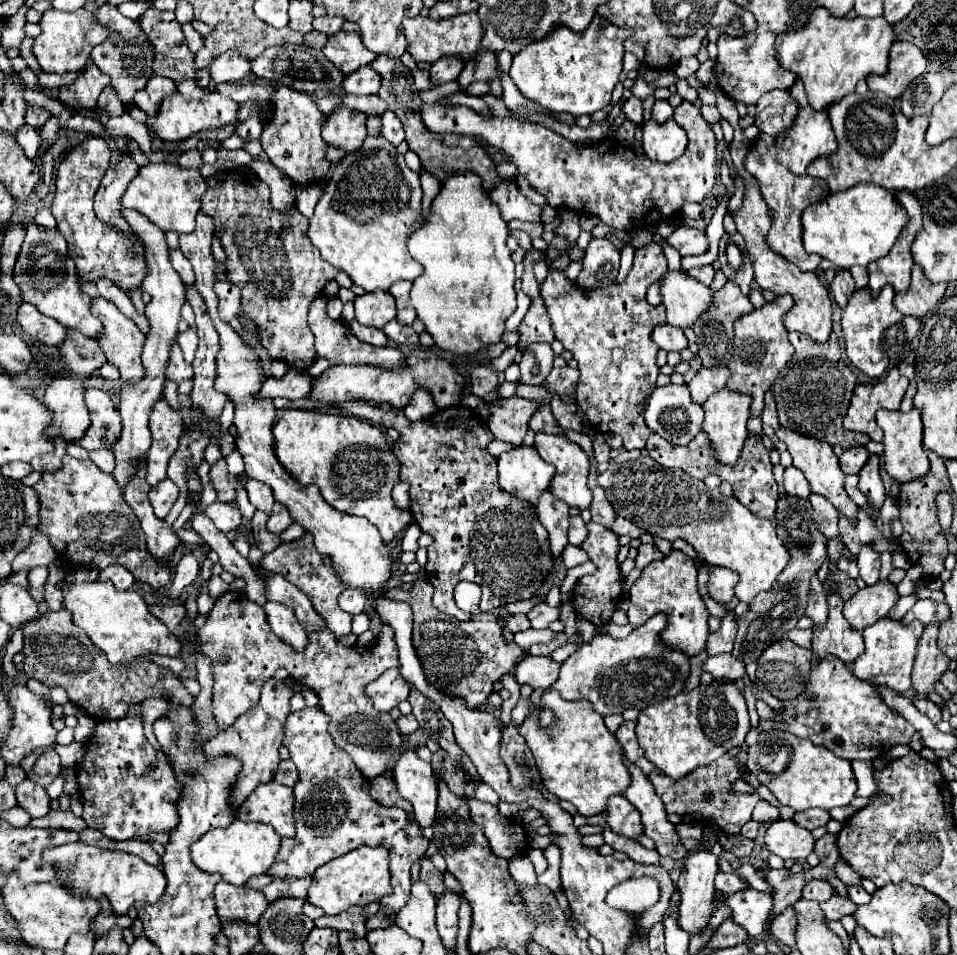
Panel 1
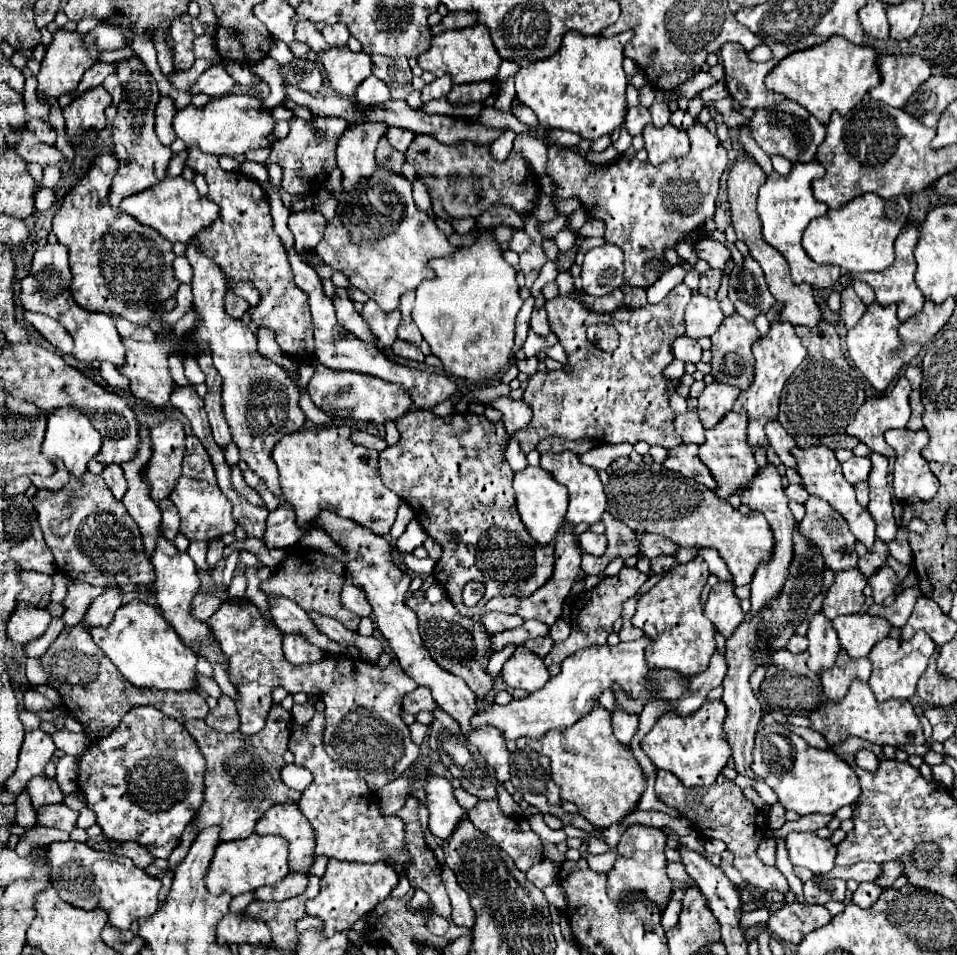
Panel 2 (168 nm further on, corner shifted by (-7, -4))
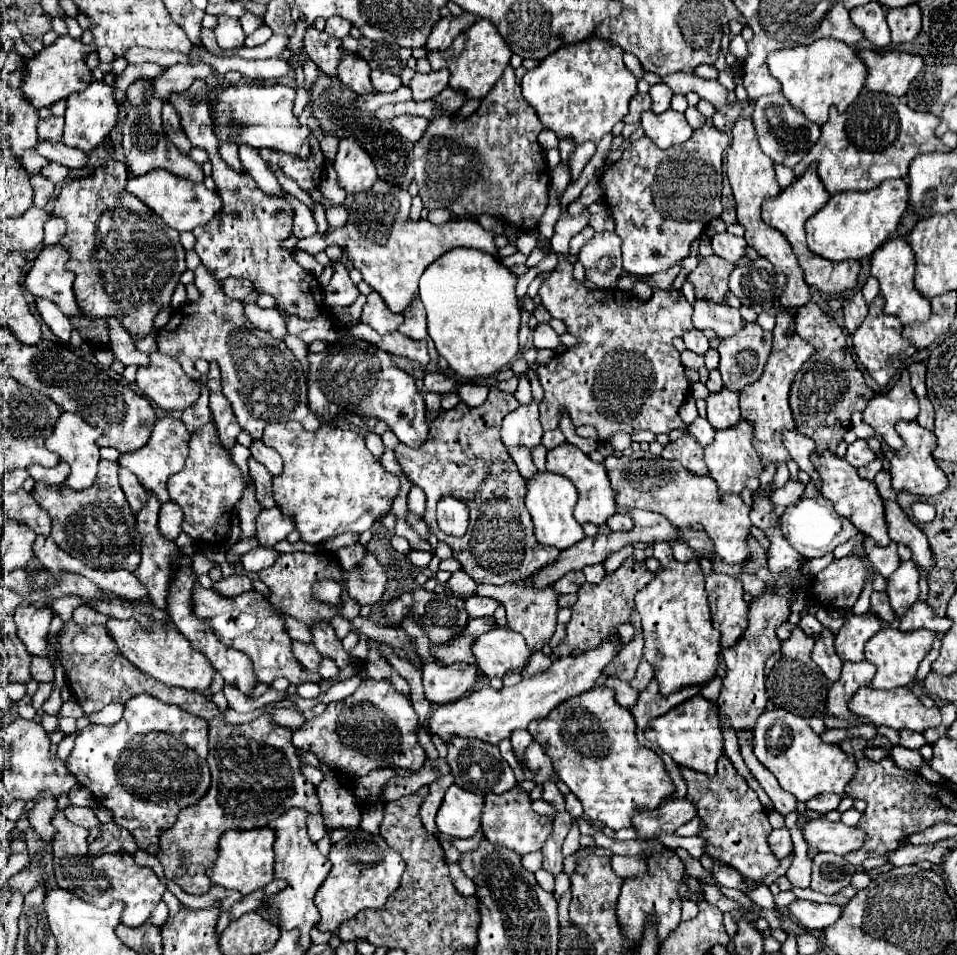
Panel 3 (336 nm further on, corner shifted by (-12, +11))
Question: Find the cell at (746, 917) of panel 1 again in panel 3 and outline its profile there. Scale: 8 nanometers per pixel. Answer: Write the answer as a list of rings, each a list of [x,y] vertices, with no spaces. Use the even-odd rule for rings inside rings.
[[[798,899],[790,905],[790,913],[798,925],[802,925],[808,931],[814,931],[814,929],[826,929],[828,925],[838,921],[842,909],[838,905],[820,905]]]

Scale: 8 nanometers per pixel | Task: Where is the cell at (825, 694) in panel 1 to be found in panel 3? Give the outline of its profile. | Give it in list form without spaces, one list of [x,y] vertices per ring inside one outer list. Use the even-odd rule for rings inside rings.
[[[860,687],[856,695],[852,697],[848,705],[854,713],[860,717],[868,717],[874,725],[886,725],[892,729],[910,729],[910,731],[926,731],[930,727],[936,727],[940,723],[940,709],[938,707],[924,707],[922,701],[908,689],[908,687],[898,687],[892,691],[876,691],[872,687]]]

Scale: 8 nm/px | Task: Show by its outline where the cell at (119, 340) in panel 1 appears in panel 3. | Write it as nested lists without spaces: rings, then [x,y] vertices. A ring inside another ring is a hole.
[[[164,353],[150,357],[150,367],[140,367],[136,385],[164,411],[184,411],[200,397],[200,383],[186,377],[178,361]]]

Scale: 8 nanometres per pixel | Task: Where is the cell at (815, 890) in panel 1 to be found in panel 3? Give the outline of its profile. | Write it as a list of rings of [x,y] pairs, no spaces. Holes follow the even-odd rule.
[[[818,853],[812,865],[812,889],[824,895],[840,893],[850,885],[856,867],[834,853]]]

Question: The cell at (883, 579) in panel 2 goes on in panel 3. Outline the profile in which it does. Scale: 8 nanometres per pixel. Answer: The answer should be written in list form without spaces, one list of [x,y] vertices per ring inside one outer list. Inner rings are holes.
[[[902,561],[900,567],[892,573],[892,577],[888,577],[886,593],[890,597],[890,605],[896,617],[906,615],[906,609],[910,609],[914,601],[918,601],[920,595],[918,579],[920,579],[918,567],[914,567],[912,561]]]

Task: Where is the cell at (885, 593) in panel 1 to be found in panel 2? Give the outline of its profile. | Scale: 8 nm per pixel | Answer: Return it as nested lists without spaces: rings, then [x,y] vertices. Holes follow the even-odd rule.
[[[859,612],[859,614],[835,618],[833,628],[837,630],[841,648],[847,650],[851,658],[859,658],[859,656],[867,656],[869,650],[889,634],[891,624],[883,616]]]

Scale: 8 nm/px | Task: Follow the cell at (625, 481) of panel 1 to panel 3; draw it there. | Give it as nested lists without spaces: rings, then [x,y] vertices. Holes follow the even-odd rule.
[[[634,451],[630,457],[606,457],[604,459],[604,467],[606,467],[606,473],[608,473],[608,479],[610,479],[610,485],[616,493],[616,503],[620,507],[626,507],[626,509],[632,509],[632,507],[638,507],[638,509],[646,509],[646,511],[656,511],[656,513],[662,513],[674,527],[694,527],[694,525],[702,525],[704,531],[710,535],[710,539],[714,541],[716,545],[716,553],[722,561],[726,563],[742,563],[748,555],[748,547],[746,547],[746,535],[750,533],[750,527],[752,527],[752,521],[748,517],[750,513],[750,505],[746,505],[740,495],[720,495],[716,485],[714,485],[714,479],[712,477],[698,477],[698,475],[692,475],[690,471],[686,471],[682,465],[678,465],[676,461],[664,461],[662,457],[654,457],[648,453],[648,451]]]

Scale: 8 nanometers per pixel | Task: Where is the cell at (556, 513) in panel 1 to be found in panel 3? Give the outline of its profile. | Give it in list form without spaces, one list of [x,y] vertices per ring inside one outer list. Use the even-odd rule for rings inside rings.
[[[456,571],[448,579],[448,587],[450,587],[450,591],[454,595],[464,595],[464,597],[468,597],[468,595],[482,595],[482,597],[492,597],[498,603],[502,603],[506,607],[506,617],[508,617],[510,629],[518,631],[526,639],[526,645],[530,645],[530,649],[534,649],[534,651],[540,651],[550,641],[550,637],[556,631],[556,611],[558,611],[556,599],[558,599],[558,595],[550,587],[536,591],[526,581],[500,585],[500,587],[496,587],[496,585],[482,585],[482,583],[476,583],[472,577],[468,577],[464,571]]]

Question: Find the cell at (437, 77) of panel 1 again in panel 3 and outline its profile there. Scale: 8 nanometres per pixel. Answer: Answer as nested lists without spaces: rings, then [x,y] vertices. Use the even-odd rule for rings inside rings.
[[[446,69],[430,71],[430,73],[416,73],[408,87],[412,89],[414,101],[428,101],[434,99],[446,85],[448,85],[450,73]]]

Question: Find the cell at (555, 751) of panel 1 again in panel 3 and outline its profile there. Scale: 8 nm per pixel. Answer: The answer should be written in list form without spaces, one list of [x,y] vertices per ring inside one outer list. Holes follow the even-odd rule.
[[[604,685],[582,693],[582,697],[572,697],[570,701],[564,701],[562,705],[558,705],[558,709],[554,709],[554,713],[550,713],[550,717],[532,721],[528,725],[528,731],[552,759],[554,773],[560,777],[560,781],[564,781],[568,789],[580,799],[584,815],[602,821],[614,831],[632,827],[634,813],[660,807],[676,789],[656,751],[638,745],[636,725],[634,717],[630,717],[630,711],[622,709],[614,701],[614,691]]]

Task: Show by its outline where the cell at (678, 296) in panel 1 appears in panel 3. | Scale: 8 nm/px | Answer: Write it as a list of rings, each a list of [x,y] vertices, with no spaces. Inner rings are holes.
[[[696,299],[694,303],[692,323],[700,331],[712,329],[720,339],[736,335],[746,325],[738,309],[730,305],[718,305],[712,301],[702,301],[702,299]]]

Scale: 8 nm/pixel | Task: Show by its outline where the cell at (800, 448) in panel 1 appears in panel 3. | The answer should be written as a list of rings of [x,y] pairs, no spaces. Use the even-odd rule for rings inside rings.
[[[824,451],[818,455],[818,465],[816,471],[822,479],[822,495],[826,499],[830,499],[834,503],[834,509],[838,511],[838,515],[846,517],[858,531],[862,531],[866,537],[872,537],[876,541],[876,545],[886,547],[890,545],[890,535],[886,529],[886,515],[884,515],[884,501],[876,489],[876,485],[872,481],[864,481],[858,477],[856,469],[840,459],[838,455]]]

